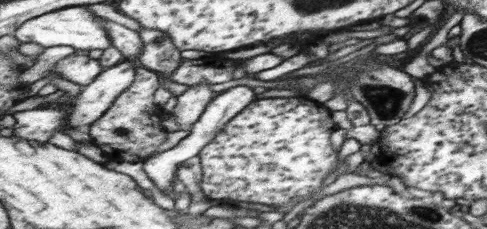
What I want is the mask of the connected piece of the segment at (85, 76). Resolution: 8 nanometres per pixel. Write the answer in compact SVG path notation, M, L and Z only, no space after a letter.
M75 53L58 61L51 72L67 81L77 83L81 88L89 86L104 72L99 59Z

